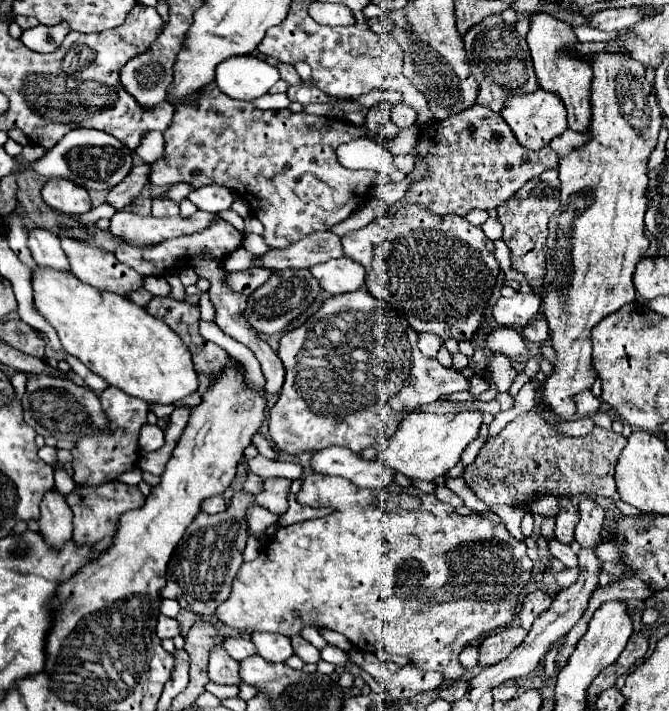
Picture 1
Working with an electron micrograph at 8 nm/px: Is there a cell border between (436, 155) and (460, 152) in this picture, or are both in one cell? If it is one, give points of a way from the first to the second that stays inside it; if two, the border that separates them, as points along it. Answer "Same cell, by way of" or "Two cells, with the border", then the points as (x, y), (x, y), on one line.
Same cell, by way of (448, 153)

